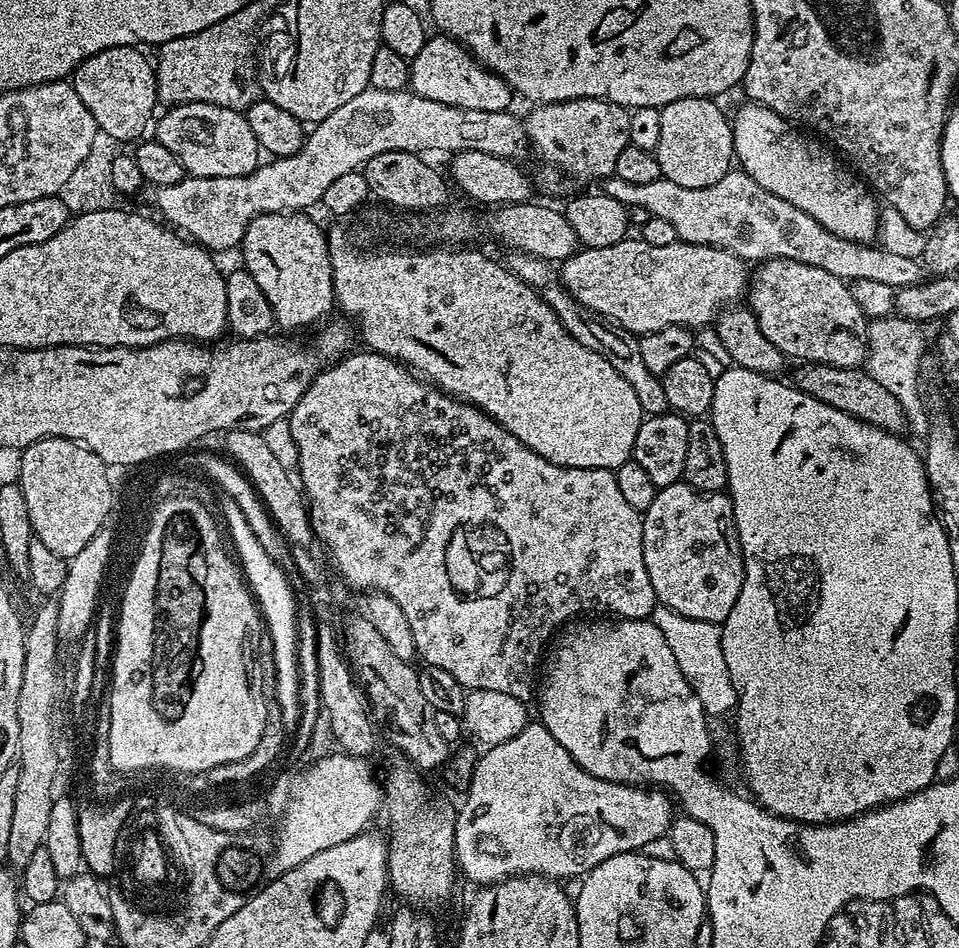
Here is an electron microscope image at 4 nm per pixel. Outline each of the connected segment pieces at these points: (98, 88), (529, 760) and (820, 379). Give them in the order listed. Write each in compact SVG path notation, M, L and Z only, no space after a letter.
M136 46L102 50L81 62L70 77L78 98L82 98L86 110L94 114L97 129L112 140L139 141L147 133L144 132L147 128L149 131L152 111L158 108L156 69L153 61L149 57L147 60L140 52L143 51Z
M529 722L521 732L514 734L514 738L510 738L501 744L493 744L485 752L476 763L472 778L466 785L468 793L464 796L464 805L459 805L456 814L456 862L459 871L463 875L465 872L476 883L476 886L499 884L501 880L507 877L525 874L551 876L553 878L561 878L560 876L583 878L587 876L590 870L594 870L594 866L606 862L606 858L614 858L623 852L639 852L646 846L646 842L654 842L654 838L667 836L668 827L673 822L673 801L667 791L656 786L647 788L594 778L594 774L582 770L582 766L578 766L578 762L574 762L574 758L570 758L566 746L562 746L562 742L558 742L558 738L554 738L554 734L550 734L550 730L546 730L546 726L539 722Z
M811 362L801 363L799 367L794 384L806 394L826 402L826 406L834 406L834 410L842 410L854 418L885 428L888 432L900 434L905 431L904 415L898 398L894 398L894 395L887 391L877 379L872 378L863 367L839 368Z

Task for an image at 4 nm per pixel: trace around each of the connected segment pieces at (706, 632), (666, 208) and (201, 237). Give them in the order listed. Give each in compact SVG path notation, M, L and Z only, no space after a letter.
M657 606L652 609L650 617L666 634L666 642L670 650L674 650L674 658L678 658L678 666L690 682L694 694L698 694L698 702L702 702L709 717L724 716L736 707L736 691L734 682L730 678L730 669L726 667L726 657L722 654L722 638L720 629L710 622L702 622L694 618L686 618L674 610Z
M729 170L714 182L714 186L701 188L678 186L678 182L663 178L637 186L613 174L603 181L602 190L610 198L618 198L618 202L627 204L629 209L641 207L650 216L670 222L683 243L725 248L746 262L806 262L845 282L871 278L874 282L886 282L886 286L897 290L929 279L919 259L912 260L911 255L890 254L890 250L875 243L859 244L838 238L838 234L814 222L806 210L798 210L798 206L790 206L790 202L778 198L778 194L762 190L762 186L758 186L758 182L743 170Z
M367 88L362 90L350 102L346 102L330 114L330 118L322 118L307 133L304 147L294 156L281 156L261 163L260 167L250 174L238 178L206 178L205 176L185 176L182 182L174 186L156 188L156 206L158 213L171 227L178 229L195 243L205 247L213 254L228 252L231 248L239 249L244 242L246 226L255 216L271 212L304 212L323 201L326 190L342 174L350 174L354 170L363 169L370 158L378 158L378 154L387 152L469 152L482 150L482 154L494 154L504 160L515 161L529 147L528 137L524 135L524 122L511 111L491 112L490 110L466 110L458 106L446 106L444 102L433 102L430 98L422 98L417 92L403 90L378 90Z

